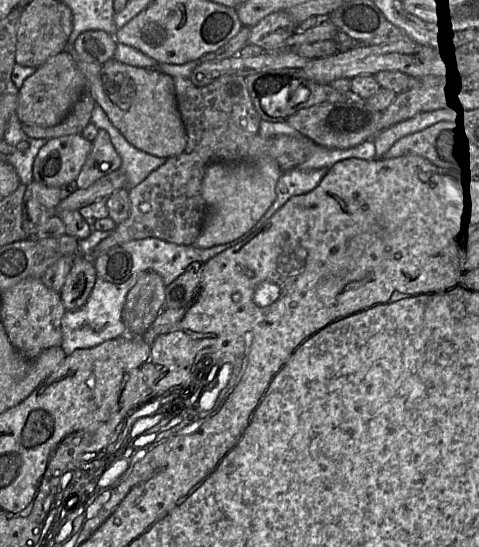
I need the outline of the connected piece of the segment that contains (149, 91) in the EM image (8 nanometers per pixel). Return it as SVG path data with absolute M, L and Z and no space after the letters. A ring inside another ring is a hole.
M112 58L102 65L93 81L89 83L89 94L102 107L112 124L126 140L139 150L166 159L185 151L187 135L178 110L172 76L150 68L123 64Z

